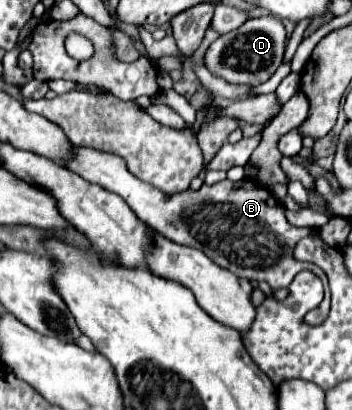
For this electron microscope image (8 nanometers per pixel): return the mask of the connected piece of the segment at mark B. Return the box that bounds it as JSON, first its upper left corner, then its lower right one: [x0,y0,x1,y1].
[66,146,330,324]

